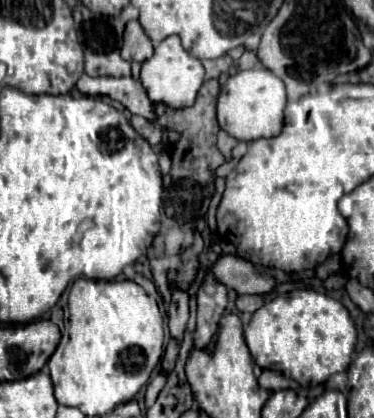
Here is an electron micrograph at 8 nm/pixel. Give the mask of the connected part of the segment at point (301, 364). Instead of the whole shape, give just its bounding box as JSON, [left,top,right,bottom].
[243,288,357,387]

